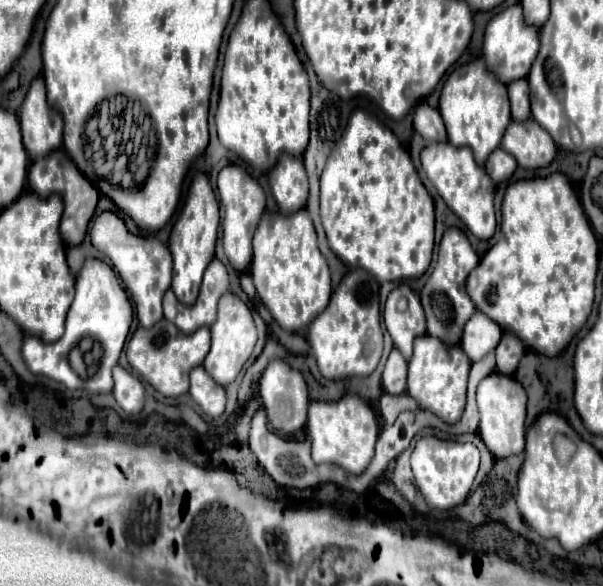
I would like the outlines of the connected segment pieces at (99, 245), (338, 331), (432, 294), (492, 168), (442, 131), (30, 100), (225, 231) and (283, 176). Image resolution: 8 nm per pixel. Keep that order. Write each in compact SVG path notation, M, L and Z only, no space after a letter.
M106 210L98 218L94 218L90 228L92 246L112 260L112 266L122 276L124 288L134 304L136 316L144 328L150 328L162 318L162 296L170 288L172 282L172 256L168 246L164 246L158 238L144 238L132 234L124 220L114 212Z
M364 270L348 272L334 290L328 308L312 320L308 328L308 342L324 378L368 376L382 356L382 326L378 282Z
M452 226L444 232L440 250L438 250L438 264L436 264L432 276L428 278L426 286L420 292L430 336L436 336L436 338L444 340L446 344L460 342L466 320L476 312L470 296L466 294L466 278L472 272L472 268L477 266L478 260L480 260L480 256L472 250L468 236L460 228Z
M496 148L496 152L492 152L492 156L488 156L486 160L486 172L488 176L492 176L492 180L498 184L498 182L504 182L512 176L512 172L516 170L516 160L512 154L504 152L502 148Z
M426 102L416 106L416 112L414 112L414 130L424 140L428 140L428 142L444 142L446 140L446 128L444 128L444 122L440 120L438 108L428 106Z
M42 76L32 80L18 118L22 126L22 142L30 158L46 156L62 146L64 122L60 120L60 112L48 104Z
M228 164L218 174L218 194L224 206L224 220L222 220L222 244L224 252L238 272L246 272L252 260L252 236L258 226L258 220L266 206L266 196L260 184L240 166Z
M288 154L280 156L276 168L268 172L268 182L282 214L292 214L306 206L308 178L302 158Z

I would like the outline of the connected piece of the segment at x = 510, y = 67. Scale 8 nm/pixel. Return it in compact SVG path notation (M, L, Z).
M512 4L506 10L502 10L500 14L496 14L488 26L486 26L486 34L484 34L484 60L488 64L488 68L504 82L512 82L518 78L526 78L530 72L530 66L538 54L538 30L532 28L530 24L524 24L524 14L520 4Z

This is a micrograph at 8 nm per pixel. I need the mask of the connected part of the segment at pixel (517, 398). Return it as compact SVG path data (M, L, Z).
M492 372L486 376L476 390L478 410L480 410L480 426L478 434L488 446L488 450L496 458L508 458L512 454L524 452L524 418L526 418L526 392L518 380L512 376L500 376L500 372Z

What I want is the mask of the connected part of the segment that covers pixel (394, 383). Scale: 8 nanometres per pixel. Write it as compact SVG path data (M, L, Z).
M394 348L386 360L384 372L382 372L382 386L388 394L402 394L406 392L406 360L400 354L398 348Z

